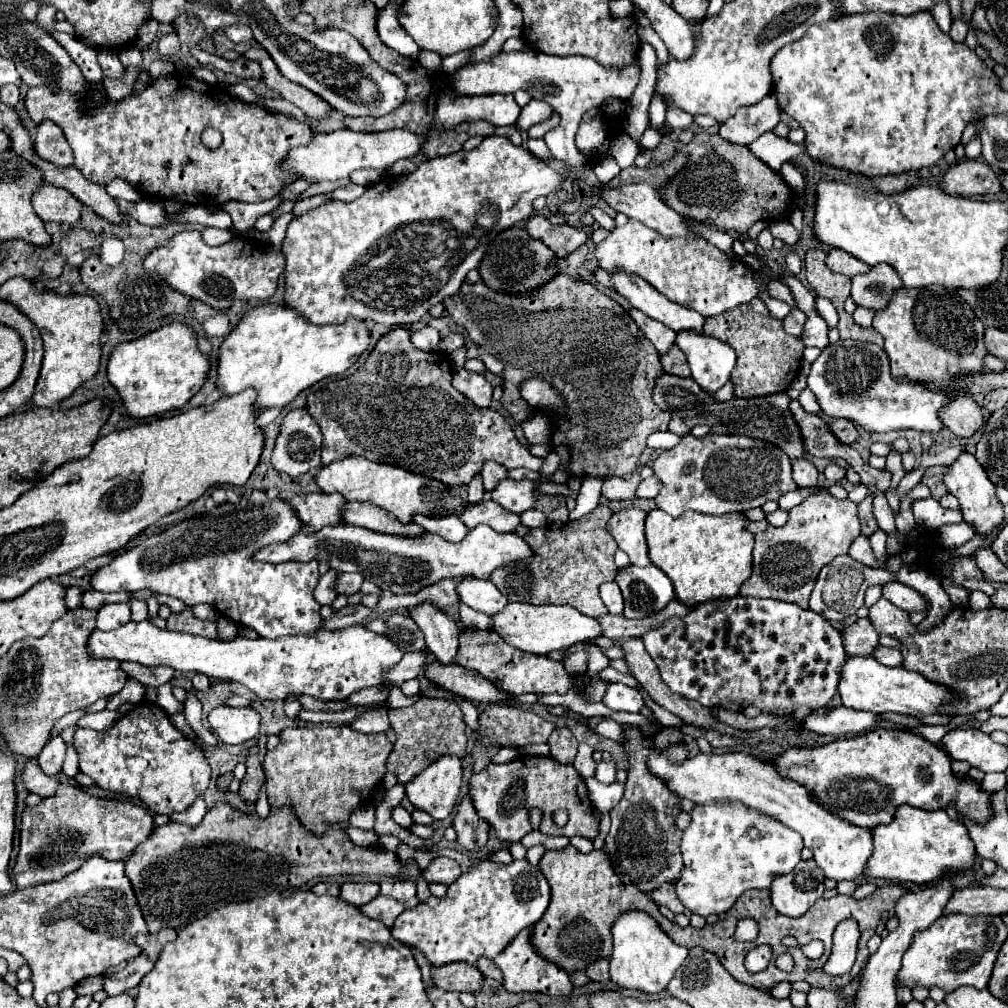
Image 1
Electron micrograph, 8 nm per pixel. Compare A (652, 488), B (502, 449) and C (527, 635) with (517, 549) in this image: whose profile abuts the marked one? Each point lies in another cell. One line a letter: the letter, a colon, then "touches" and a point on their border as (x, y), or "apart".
A: apart
B: apart
C: apart

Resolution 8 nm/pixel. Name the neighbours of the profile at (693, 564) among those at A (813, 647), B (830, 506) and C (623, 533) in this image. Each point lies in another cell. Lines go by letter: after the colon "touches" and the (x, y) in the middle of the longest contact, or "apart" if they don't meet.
A: touches (715, 599)
B: touches (751, 564)
C: touches (646, 540)

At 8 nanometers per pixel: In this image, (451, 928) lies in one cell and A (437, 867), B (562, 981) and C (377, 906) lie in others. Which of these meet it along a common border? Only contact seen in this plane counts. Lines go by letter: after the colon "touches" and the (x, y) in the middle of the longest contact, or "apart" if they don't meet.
A: touches (455, 879)
B: touches (512, 939)
C: touches (396, 919)

